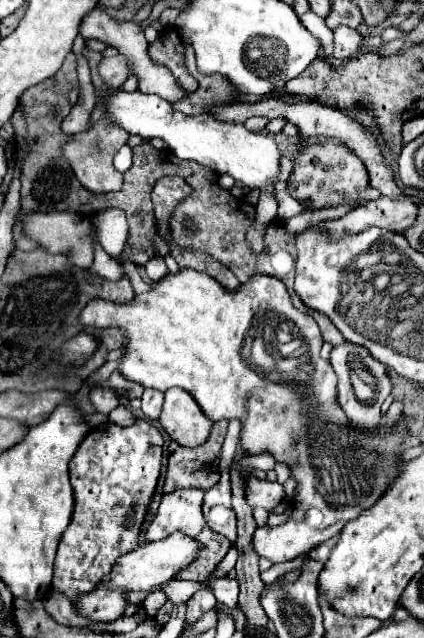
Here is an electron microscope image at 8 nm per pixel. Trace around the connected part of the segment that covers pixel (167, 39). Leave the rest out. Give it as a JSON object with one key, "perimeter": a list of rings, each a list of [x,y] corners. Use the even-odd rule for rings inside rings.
{"perimeter":[[[176,29],[162,31],[162,35],[149,46],[149,55],[154,63],[166,65],[174,75],[174,79],[182,81],[184,89],[188,89],[190,93],[194,93],[198,89],[198,81],[188,73],[188,69],[184,65],[184,45],[182,45]]]}

